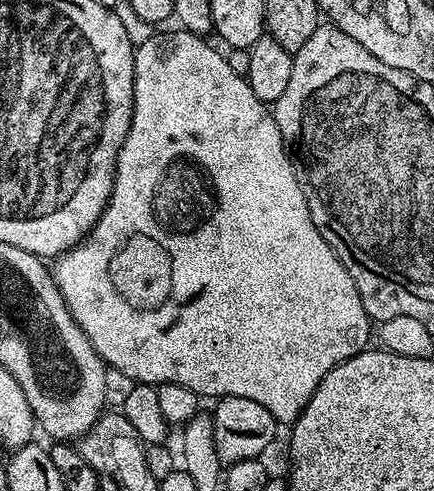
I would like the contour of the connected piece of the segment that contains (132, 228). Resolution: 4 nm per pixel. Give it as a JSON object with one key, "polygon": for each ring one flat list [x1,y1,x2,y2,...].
{"polygon":[[175,29,175,31,166,31,163,35,162,32,156,33,148,41,144,41,144,45,136,48,134,52,134,108,132,109,132,121,128,129,128,137,124,137,124,145,120,149,118,160,116,161,112,193,108,197,104,213,100,213,96,225,88,232,85,239,81,243,77,243,70,251,64,252,63,255,59,255,53,260,52,274,60,293,64,297,64,301,68,305,68,309,72,313,72,317,76,321,76,325,80,325,80,329,88,337,88,341,96,349,96,353,101,357,103,363,119,370,121,374,127,374,128,377,134,379,135,383,153,383,155,385,159,383,175,383,176,385,184,385,184,389,192,389,192,393,196,393,199,397,206,397,206,395,214,395,213,397,248,397,248,401,256,401,258,404,264,405,264,409,268,409,268,413,272,413,272,417,278,420,279,424,290,425,300,417,300,413,308,405,312,393,316,393,320,381,324,381,324,377,328,377,328,373,332,369,336,369,336,365,340,365,344,361,348,361,353,355,359,355,361,351,367,350,369,343,366,342,370,339,372,320,360,301,360,293,356,289,348,269,344,269,344,265,338,260,336,253,328,245,328,241,324,241,324,237,316,229,316,225,308,213,306,194,302,191,301,185,298,184,298,178,294,172,294,161,291,159,289,151,286,150,286,142,282,139,282,134,276,125,271,108,262,103,260,97,256,97,256,93,252,93,245,74,239,68,237,71,212,44,206,42,210,41,207,41,201,35,193,35,191,31]]}

